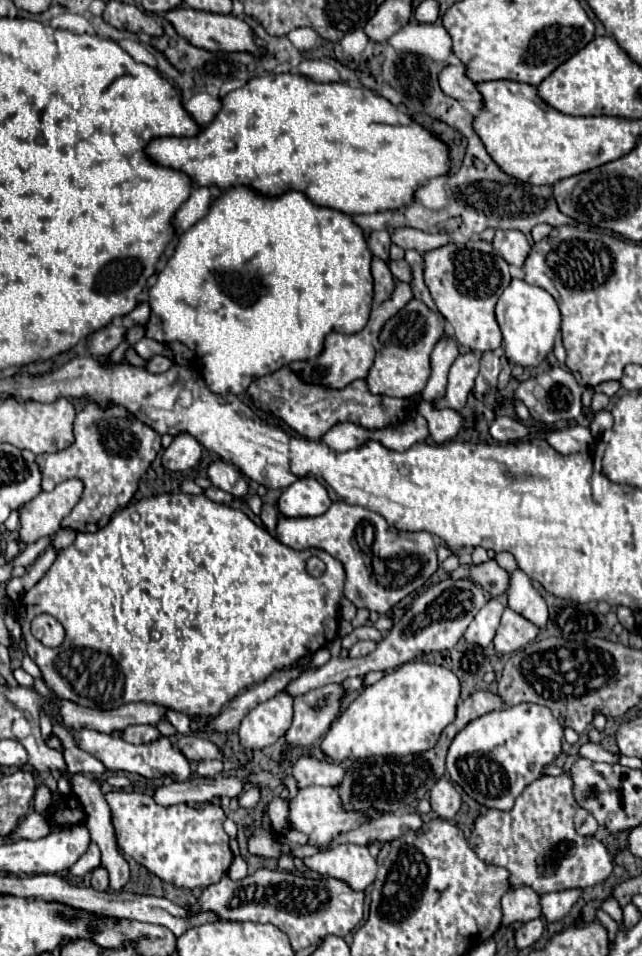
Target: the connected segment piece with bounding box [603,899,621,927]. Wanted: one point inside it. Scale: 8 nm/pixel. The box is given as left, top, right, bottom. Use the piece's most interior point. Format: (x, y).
(611, 906)

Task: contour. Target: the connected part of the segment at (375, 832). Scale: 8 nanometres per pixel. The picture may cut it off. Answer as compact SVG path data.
M405 813L405 815L383 815L383 817L379 817L377 821L365 821L357 831L351 831L351 833L345 833L345 835L339 835L333 843L331 843L331 847L333 845L337 845L337 843L357 843L357 845L369 845L371 841L377 841L377 843L387 843L389 839L399 839L405 831L415 831L415 829L421 829L423 827L423 819L421 819L421 815L419 813Z

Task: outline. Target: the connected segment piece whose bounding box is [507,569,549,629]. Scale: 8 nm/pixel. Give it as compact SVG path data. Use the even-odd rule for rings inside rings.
M521 571L511 573L511 583L509 583L509 607L529 619L533 625L539 629L545 629L549 613L547 613L547 603L545 599L537 593L537 589L531 585L531 579Z

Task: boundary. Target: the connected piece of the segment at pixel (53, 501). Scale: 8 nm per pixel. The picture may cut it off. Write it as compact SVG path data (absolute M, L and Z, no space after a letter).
M69 479L65 483L59 483L53 491L41 491L37 499L25 503L25 507L19 513L21 543L29 545L45 535L55 535L61 529L63 517L71 513L81 493L83 483L77 479Z

